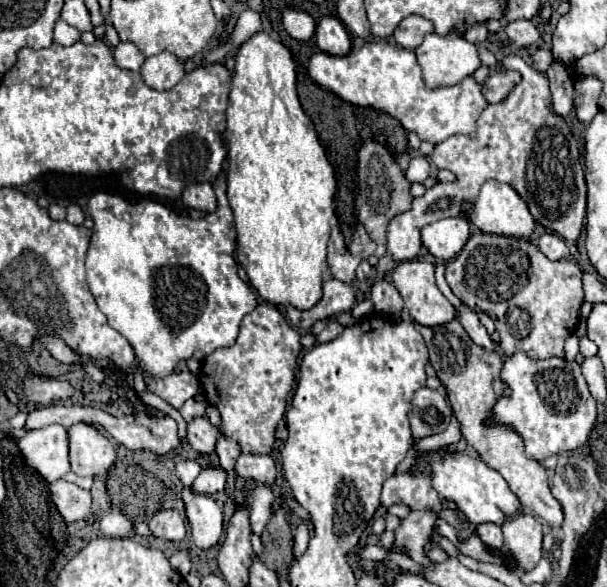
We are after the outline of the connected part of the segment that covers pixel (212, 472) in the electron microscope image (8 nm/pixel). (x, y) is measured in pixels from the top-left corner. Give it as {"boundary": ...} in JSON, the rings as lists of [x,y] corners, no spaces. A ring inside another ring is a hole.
{"boundary":[[[209,466],[203,468],[203,472],[195,478],[193,490],[199,494],[215,494],[223,492],[225,482],[227,482],[227,472],[221,466]]]}

